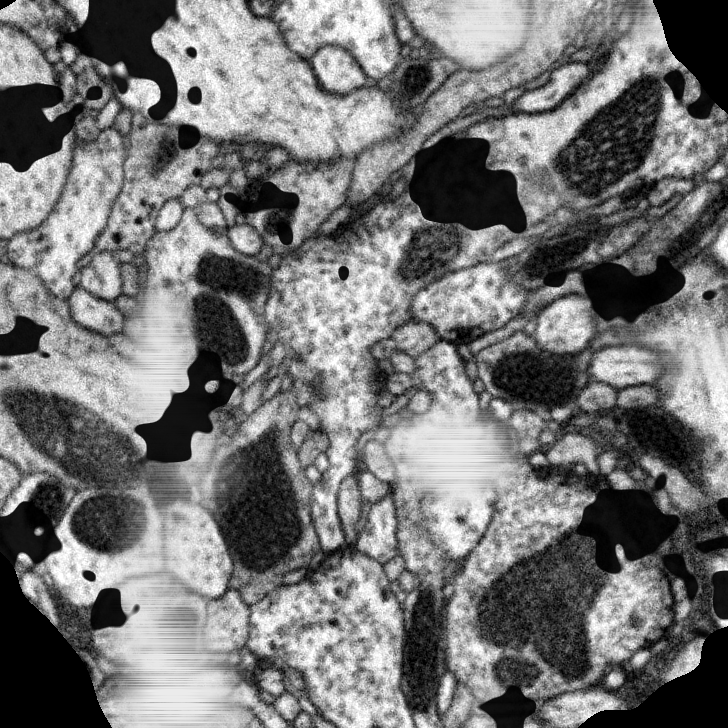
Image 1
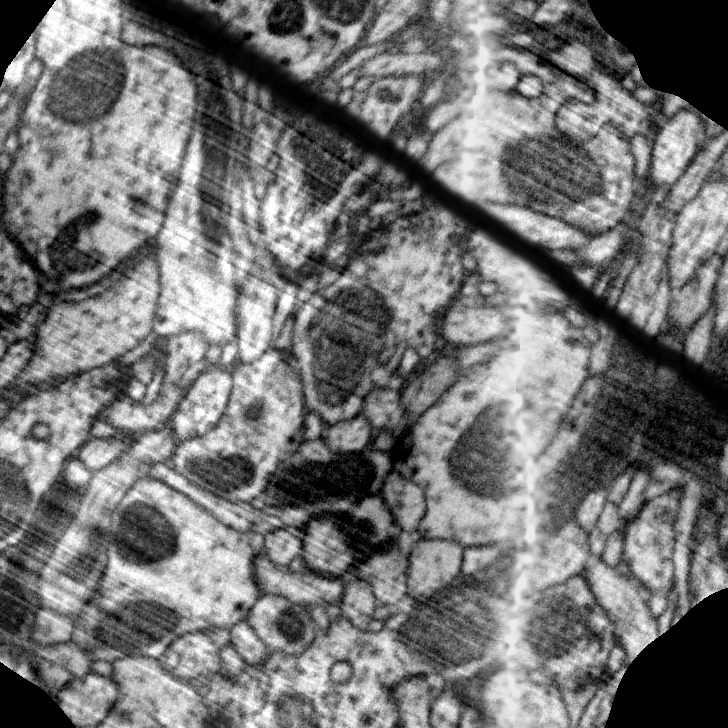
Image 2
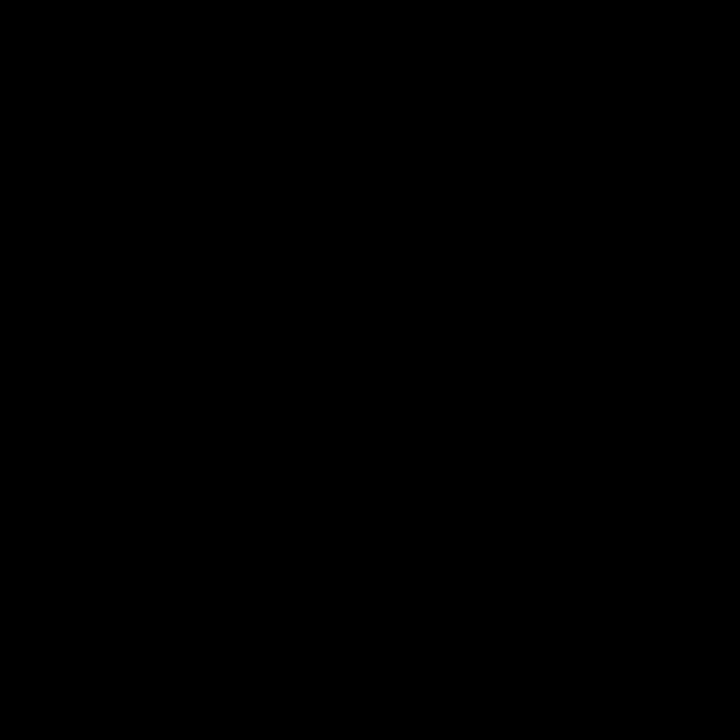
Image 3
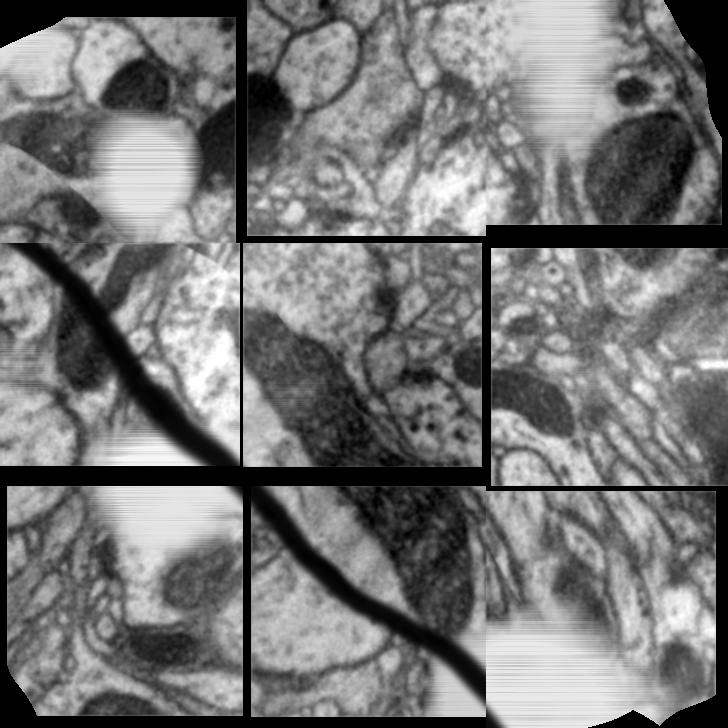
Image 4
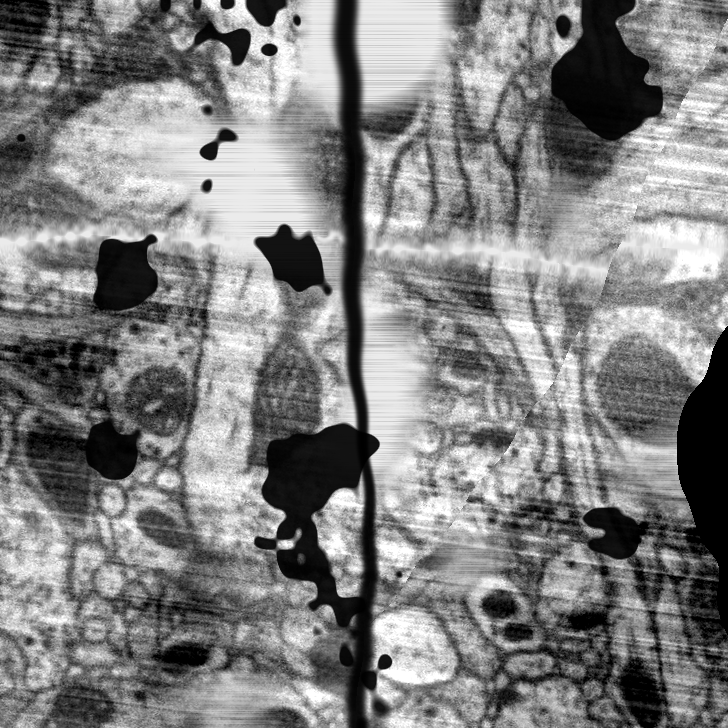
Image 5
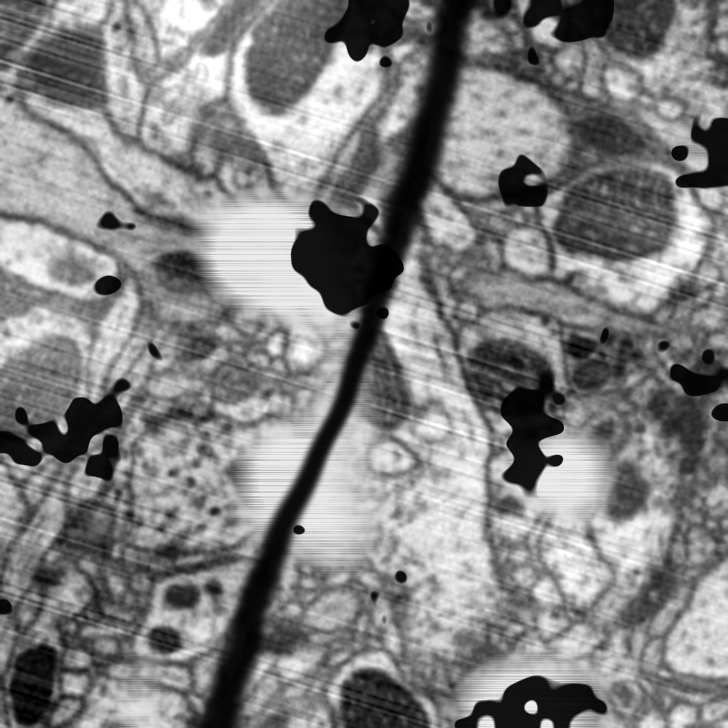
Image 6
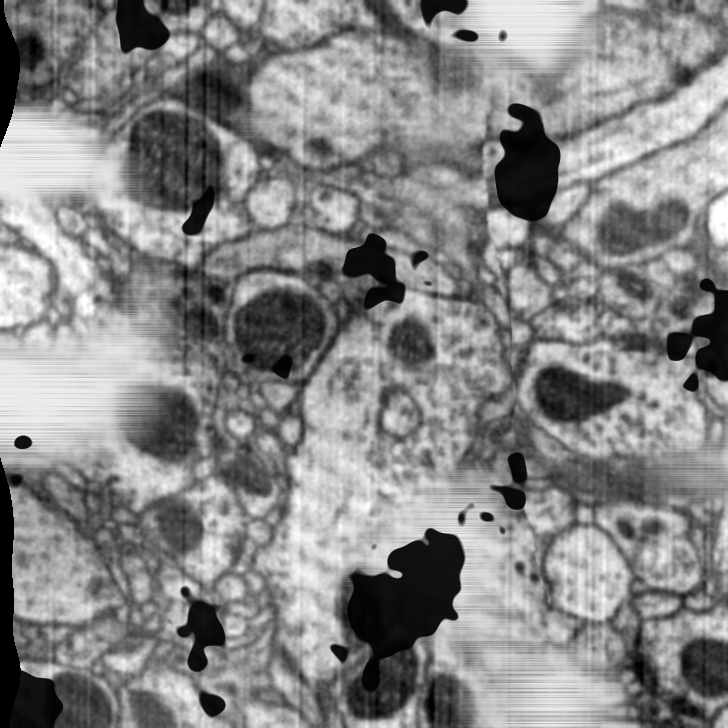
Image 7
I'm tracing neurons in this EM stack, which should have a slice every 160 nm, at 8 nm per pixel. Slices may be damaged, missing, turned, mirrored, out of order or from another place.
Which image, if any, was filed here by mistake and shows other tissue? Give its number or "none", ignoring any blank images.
2

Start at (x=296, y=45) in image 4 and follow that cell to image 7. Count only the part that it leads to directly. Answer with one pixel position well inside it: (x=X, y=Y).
(x=589, y=576)

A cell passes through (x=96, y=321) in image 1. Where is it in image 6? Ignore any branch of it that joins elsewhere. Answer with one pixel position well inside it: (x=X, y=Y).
(x=577, y=641)

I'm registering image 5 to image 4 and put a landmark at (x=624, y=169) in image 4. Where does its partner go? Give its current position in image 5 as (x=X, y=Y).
(x=636, y=405)

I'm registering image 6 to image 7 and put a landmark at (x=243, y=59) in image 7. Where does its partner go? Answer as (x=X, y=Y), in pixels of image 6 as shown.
(x=555, y=99)

